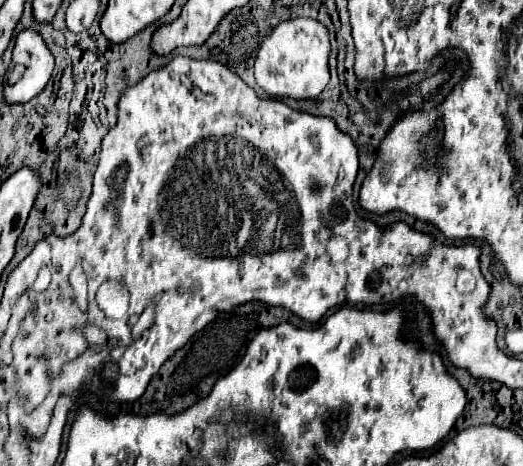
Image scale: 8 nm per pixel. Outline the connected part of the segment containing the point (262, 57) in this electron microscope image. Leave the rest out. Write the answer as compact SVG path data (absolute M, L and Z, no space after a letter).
M295 18L281 22L263 39L255 60L255 80L273 98L317 98L329 82L328 30L317 20Z

